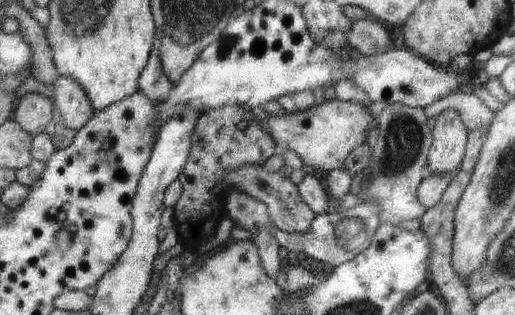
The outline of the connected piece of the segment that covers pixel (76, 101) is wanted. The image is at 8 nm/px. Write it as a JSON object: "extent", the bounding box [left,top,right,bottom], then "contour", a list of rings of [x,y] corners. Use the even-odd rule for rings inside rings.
{"extent":[55,75,93,133],"contour":[[[59,75],[55,82],[56,103],[64,115],[64,125],[75,133],[83,129],[93,113],[92,103],[86,91],[70,77]]]}

